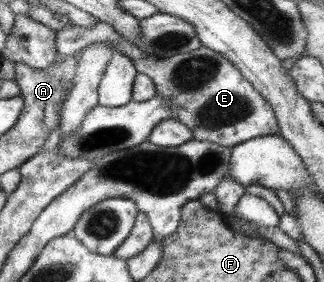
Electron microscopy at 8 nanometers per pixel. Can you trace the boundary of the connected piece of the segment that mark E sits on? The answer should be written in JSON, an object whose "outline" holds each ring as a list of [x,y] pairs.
{"outline":[[[98,19],[90,27],[66,25],[54,30],[54,45],[60,56],[76,54],[92,43],[108,43],[124,56],[128,56],[134,64],[134,71],[152,80],[156,97],[167,101],[171,118],[182,123],[194,141],[208,141],[231,148],[254,137],[279,134],[272,107],[220,53],[201,45],[198,49],[177,53],[172,57],[153,58],[138,51],[134,44],[117,34],[110,24]]]}

